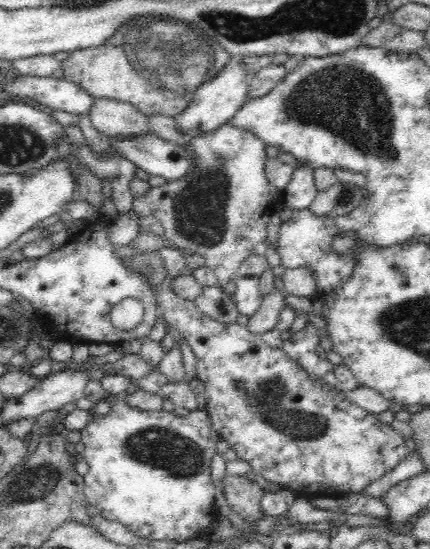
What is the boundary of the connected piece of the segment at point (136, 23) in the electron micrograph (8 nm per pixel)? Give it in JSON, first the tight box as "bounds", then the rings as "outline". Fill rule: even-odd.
{"bounds":[59,16,231,116],"outline":[[[136,16],[126,20],[116,34],[100,46],[72,50],[66,60],[59,61],[62,78],[80,85],[96,99],[112,99],[131,103],[145,115],[179,116],[189,105],[193,91],[216,74],[231,54],[222,45],[191,23],[160,16]]]}

